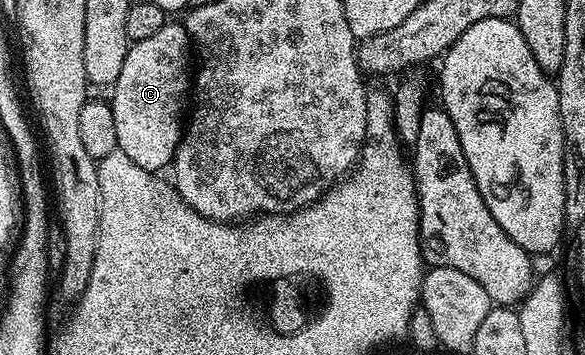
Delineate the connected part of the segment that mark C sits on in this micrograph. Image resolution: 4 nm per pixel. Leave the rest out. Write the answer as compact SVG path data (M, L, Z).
M167 21L159 33L130 46L123 70L112 84L117 150L127 153L139 169L164 172L181 144L183 116L191 95L189 55L191 59L191 40L184 26L180 22Z

